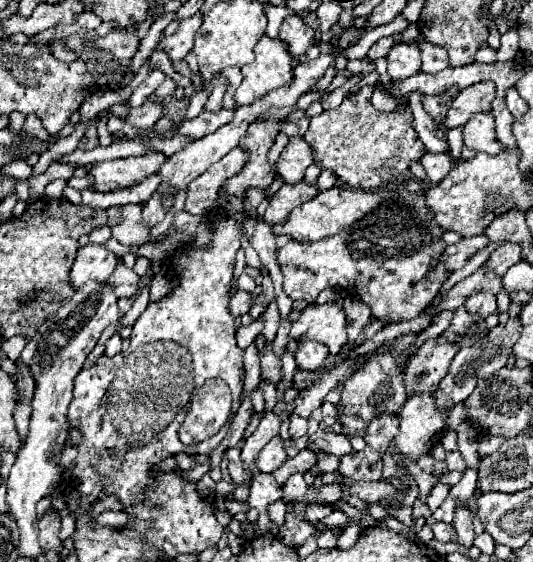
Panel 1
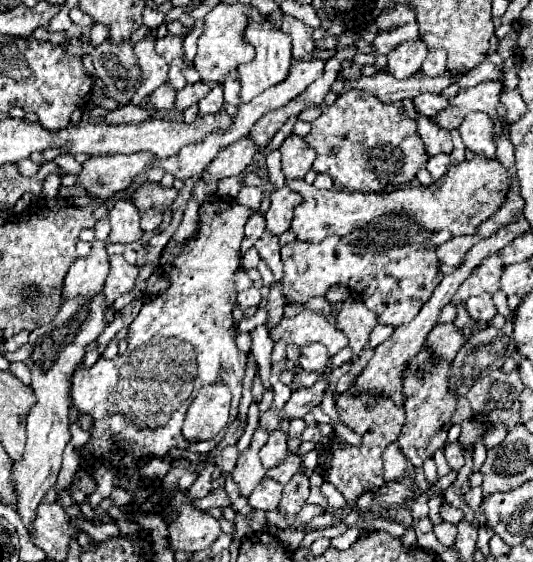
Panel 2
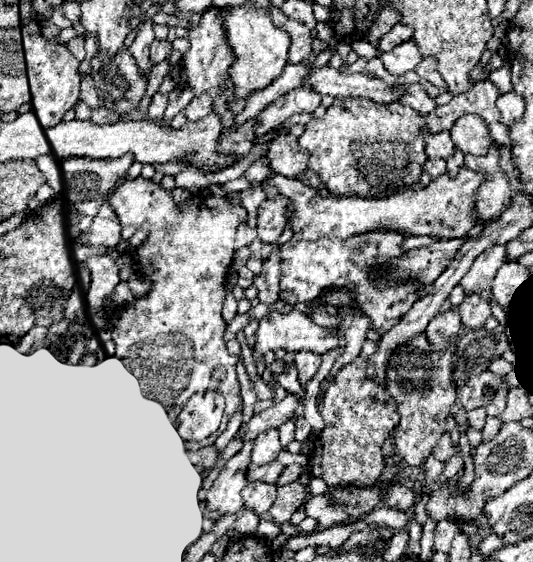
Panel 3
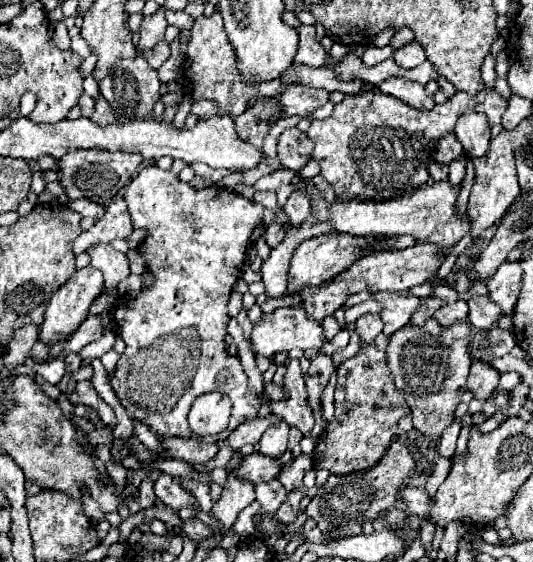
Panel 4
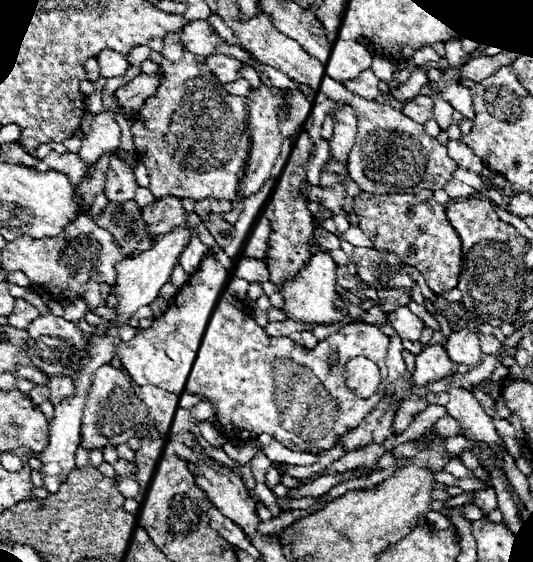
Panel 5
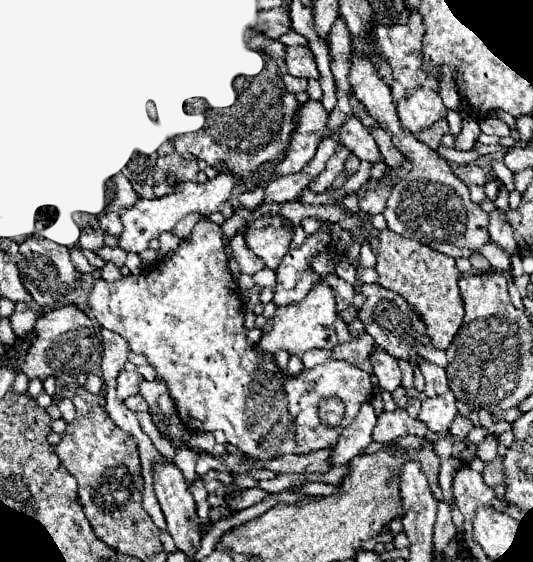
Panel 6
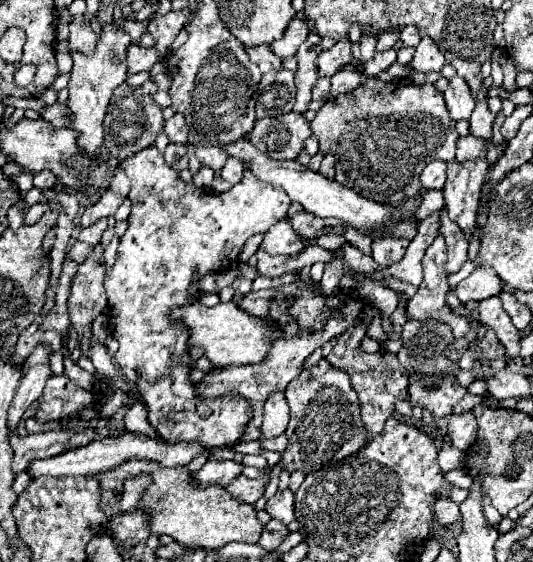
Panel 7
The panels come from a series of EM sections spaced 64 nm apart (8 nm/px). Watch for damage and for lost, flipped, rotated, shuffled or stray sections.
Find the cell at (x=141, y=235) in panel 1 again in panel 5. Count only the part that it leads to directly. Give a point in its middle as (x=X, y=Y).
(x=163, y=405)

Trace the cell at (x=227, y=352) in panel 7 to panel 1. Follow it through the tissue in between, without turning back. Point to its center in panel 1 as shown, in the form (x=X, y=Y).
(x=327, y=323)

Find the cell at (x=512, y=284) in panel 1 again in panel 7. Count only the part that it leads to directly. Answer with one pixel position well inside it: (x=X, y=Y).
(x=484, y=284)

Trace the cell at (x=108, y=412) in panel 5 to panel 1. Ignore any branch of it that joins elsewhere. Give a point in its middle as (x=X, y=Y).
(x=112, y=175)

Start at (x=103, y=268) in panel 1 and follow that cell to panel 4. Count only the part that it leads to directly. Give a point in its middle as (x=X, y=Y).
(x=69, y=307)

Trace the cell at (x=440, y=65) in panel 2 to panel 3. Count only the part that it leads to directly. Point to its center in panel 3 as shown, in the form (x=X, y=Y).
(x=427, y=70)

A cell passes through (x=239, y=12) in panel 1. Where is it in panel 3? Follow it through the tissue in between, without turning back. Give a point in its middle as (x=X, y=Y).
(x=208, y=63)

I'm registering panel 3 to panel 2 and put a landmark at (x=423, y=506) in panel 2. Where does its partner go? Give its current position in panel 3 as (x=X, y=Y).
(x=417, y=507)

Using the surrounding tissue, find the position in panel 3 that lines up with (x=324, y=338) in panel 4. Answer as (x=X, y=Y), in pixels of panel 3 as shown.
(x=315, y=340)

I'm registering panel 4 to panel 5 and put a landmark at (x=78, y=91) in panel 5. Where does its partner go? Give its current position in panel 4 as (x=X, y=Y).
(x=378, y=34)

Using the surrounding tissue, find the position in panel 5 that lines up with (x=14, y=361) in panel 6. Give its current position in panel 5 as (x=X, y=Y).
(x=63, y=446)

